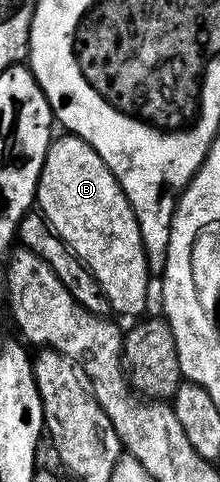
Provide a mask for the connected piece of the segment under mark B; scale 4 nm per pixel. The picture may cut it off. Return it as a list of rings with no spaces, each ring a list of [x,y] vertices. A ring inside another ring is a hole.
[[[76,135],[60,136],[48,146],[47,159],[41,165],[43,180],[37,183],[38,206],[55,232],[87,264],[93,277],[101,281],[112,312],[142,316],[147,307],[149,272],[137,217],[117,177],[98,153]]]

